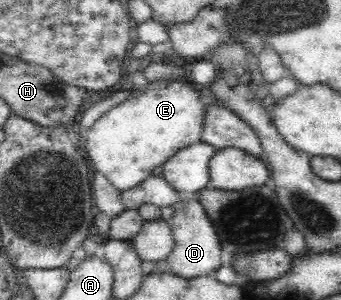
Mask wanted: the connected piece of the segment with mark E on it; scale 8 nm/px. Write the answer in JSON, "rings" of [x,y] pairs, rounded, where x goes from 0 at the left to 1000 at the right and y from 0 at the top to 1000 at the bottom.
{"rings":[[[545,267],[440,273],[434,310],[405,317],[323,360],[293,387],[264,430],[243,443],[252,530],[282,573],[308,583],[352,640],[370,637],[422,603],[460,550],[493,540],[528,497],[589,470],[595,390],[604,347],[587,333],[587,303]]]}

